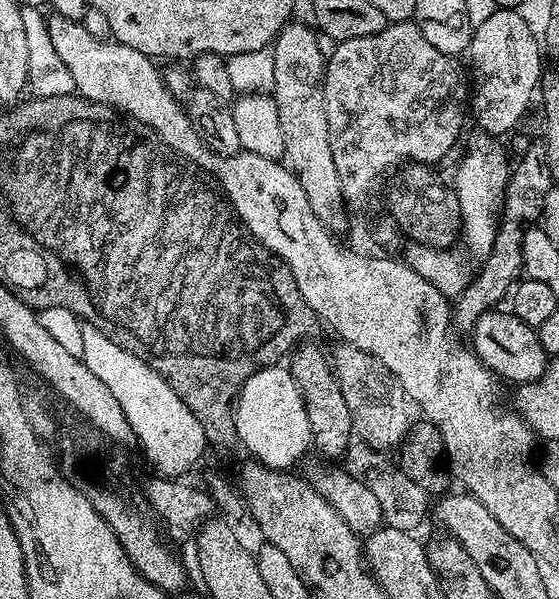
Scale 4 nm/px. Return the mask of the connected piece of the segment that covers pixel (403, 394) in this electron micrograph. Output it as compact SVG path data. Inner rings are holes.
M338 341L336 345L331 350L333 373L343 392L347 412L351 412L354 435L375 451L389 452L392 446L393 449L400 447L405 433L413 427L415 421L415 407L407 392L395 376L386 373L383 378L382 367L375 356L355 348L349 342ZM381 374L385 382L381 382Z

